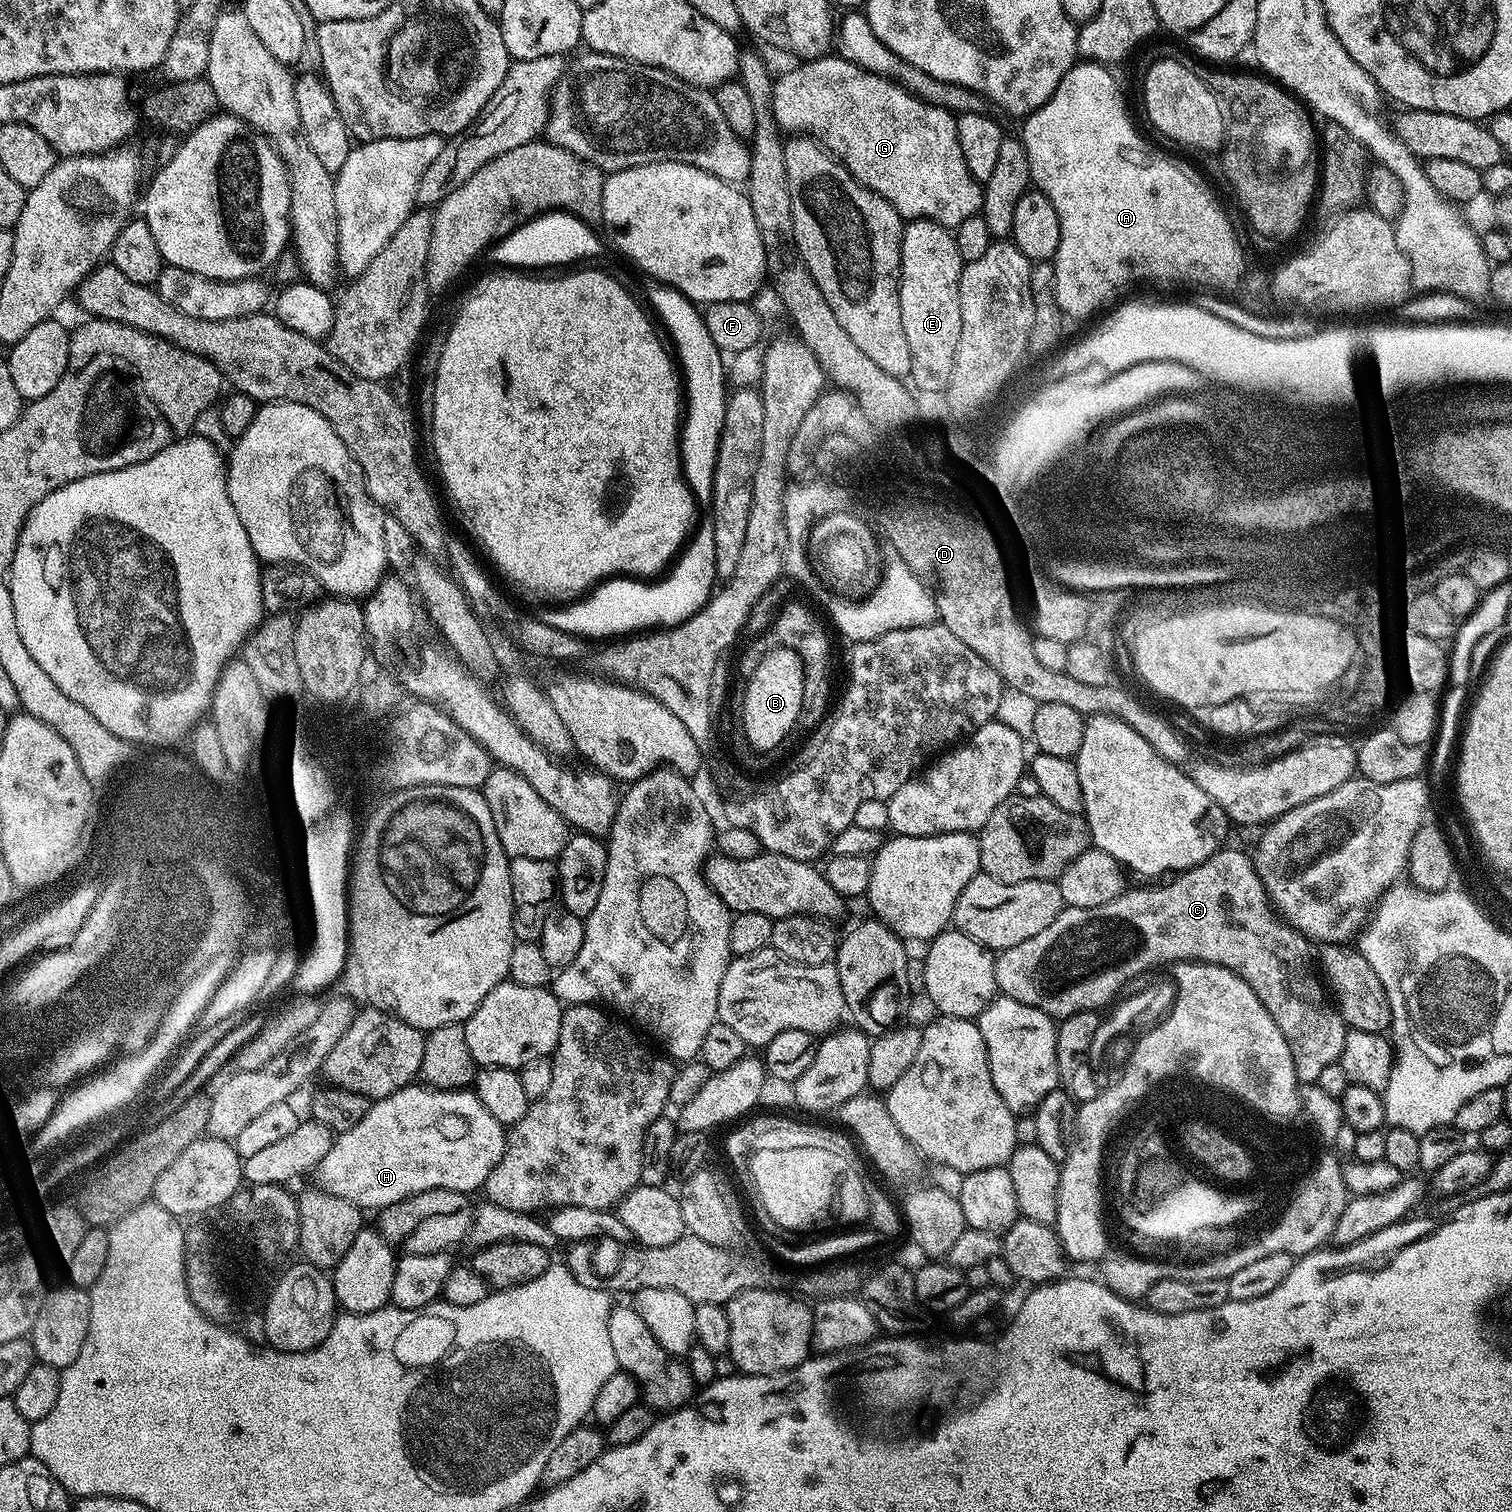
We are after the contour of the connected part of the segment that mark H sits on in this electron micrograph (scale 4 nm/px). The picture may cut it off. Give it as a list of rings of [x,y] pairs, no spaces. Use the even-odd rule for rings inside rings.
[[[416,1087],[403,1088],[375,1101],[354,1130],[346,1130],[333,1139],[326,1158],[314,1170],[315,1187],[319,1191],[334,1194],[334,1198],[346,1198],[346,1202],[357,1204],[362,1210],[379,1210],[435,1188],[465,1194],[472,1194],[475,1188],[483,1189],[490,1170],[504,1153],[505,1125],[499,1124],[494,1114],[482,1106],[475,1091]]]

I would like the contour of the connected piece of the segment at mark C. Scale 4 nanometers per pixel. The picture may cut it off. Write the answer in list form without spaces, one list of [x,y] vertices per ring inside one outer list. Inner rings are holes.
[[[1225,846],[1206,858],[1206,862],[1179,873],[1177,881],[1170,886],[1156,884],[1152,888],[1136,888],[1133,892],[1125,890],[1114,902],[1097,908],[1065,906],[1042,934],[1034,934],[1034,938],[1026,938],[1026,942],[1005,948],[996,956],[996,987],[999,995],[1034,1006],[1062,1021],[1075,1012],[1100,1012],[1109,1003],[1108,1008],[1131,980],[1138,979],[1151,968],[1160,968],[1163,964],[1175,966],[1181,962],[1217,964],[1242,977],[1246,986],[1258,994],[1262,1006],[1266,1006],[1270,1018],[1274,1018],[1290,1046],[1297,1080],[1301,1084],[1314,1084],[1322,1069],[1339,1061],[1349,1029],[1318,975],[1311,947],[1308,937],[1276,915],[1256,873],[1253,857]]]

